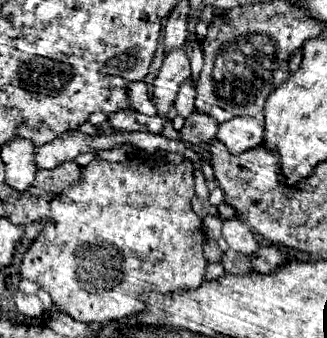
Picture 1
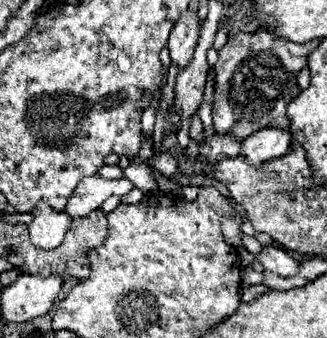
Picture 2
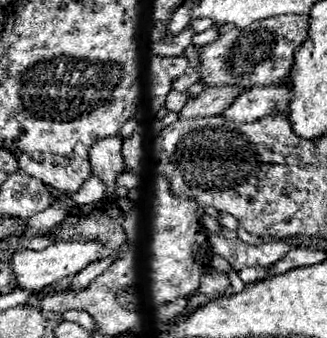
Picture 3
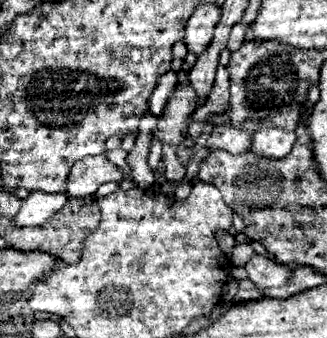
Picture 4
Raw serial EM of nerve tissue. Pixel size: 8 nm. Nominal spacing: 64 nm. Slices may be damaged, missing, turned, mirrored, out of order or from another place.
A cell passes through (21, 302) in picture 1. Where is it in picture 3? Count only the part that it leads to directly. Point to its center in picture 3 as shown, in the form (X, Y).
(68, 334)

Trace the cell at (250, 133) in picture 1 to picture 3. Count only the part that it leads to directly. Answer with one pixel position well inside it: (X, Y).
(251, 105)

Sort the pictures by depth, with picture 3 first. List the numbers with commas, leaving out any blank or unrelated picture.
3, 4, 2, 1

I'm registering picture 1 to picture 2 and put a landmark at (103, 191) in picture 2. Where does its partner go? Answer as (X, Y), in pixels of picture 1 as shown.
(85, 145)

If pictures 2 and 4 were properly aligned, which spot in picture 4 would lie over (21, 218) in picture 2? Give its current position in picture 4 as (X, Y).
(13, 190)

